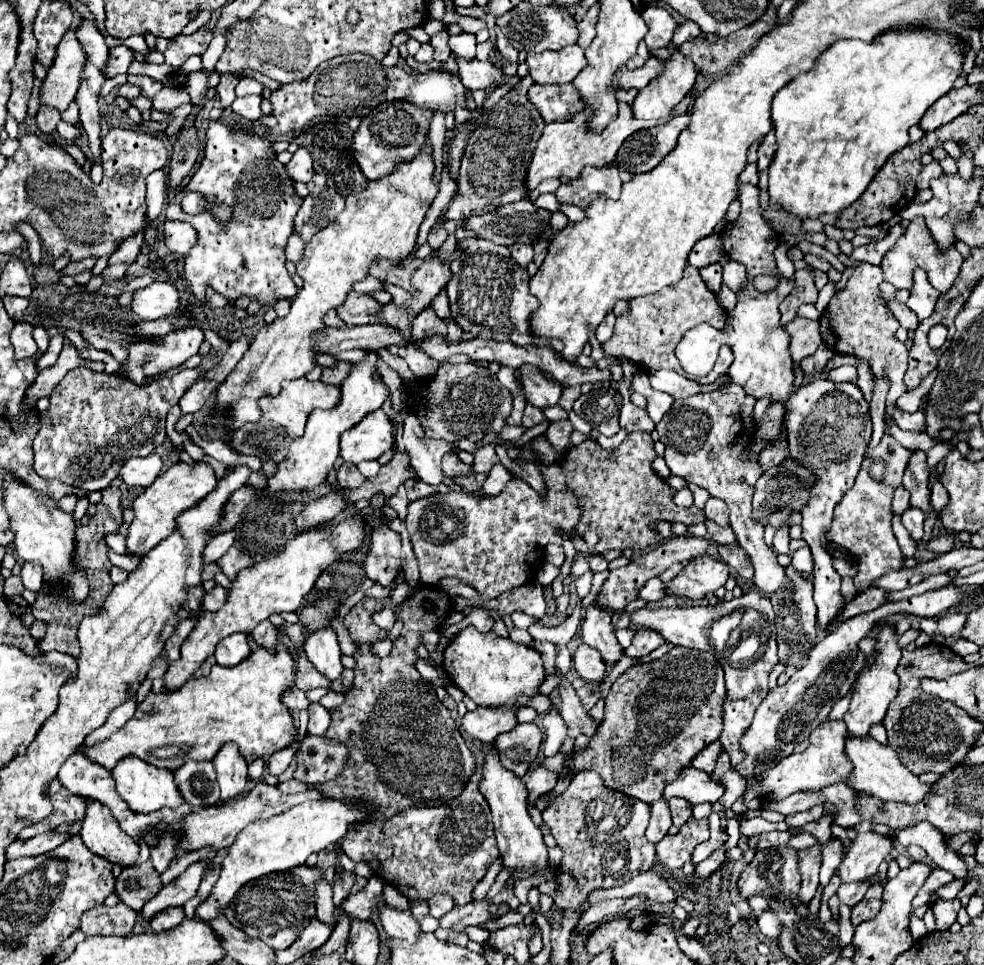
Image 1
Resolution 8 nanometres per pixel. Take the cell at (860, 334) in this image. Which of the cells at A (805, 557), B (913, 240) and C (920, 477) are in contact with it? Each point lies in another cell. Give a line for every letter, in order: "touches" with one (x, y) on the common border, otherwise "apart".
A: apart
B: touches (882, 272)
C: apart

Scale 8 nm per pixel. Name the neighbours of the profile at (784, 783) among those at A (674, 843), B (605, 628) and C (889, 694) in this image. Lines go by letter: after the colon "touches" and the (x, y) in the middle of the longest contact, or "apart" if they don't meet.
A: apart
B: apart
C: touches (846, 726)

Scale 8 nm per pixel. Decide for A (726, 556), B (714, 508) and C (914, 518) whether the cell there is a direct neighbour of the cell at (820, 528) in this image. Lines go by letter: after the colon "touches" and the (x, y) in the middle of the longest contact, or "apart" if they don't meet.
A: apart
B: apart
C: apart

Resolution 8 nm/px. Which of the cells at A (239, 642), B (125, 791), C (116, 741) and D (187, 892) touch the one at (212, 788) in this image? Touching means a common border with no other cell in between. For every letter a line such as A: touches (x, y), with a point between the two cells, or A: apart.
A: apart
B: touches (177, 787)
C: touches (192, 760)
D: apart

